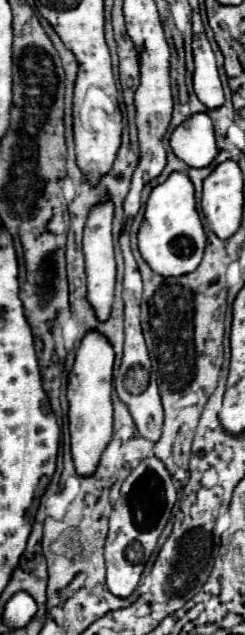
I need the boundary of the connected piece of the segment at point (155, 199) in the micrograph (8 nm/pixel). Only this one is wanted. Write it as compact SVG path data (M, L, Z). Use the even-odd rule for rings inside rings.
M174 171L162 185L156 185L148 197L144 221L138 231L138 247L142 259L162 277L178 277L192 273L204 255L206 235L196 211L194 187L188 175Z

